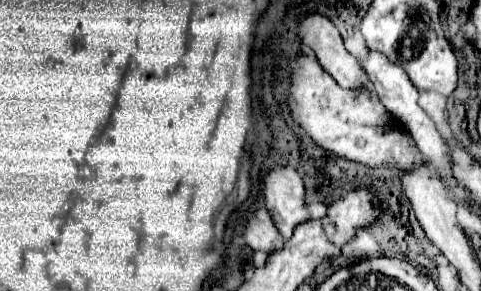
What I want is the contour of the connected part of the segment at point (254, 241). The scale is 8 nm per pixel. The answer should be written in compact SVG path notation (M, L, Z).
M265 207L257 209L253 213L253 217L249 219L245 231L243 231L243 239L245 243L255 251L255 249L263 249L267 253L273 251L273 241L275 237L279 237L279 231L275 229L275 225L271 223L271 217L267 213Z

